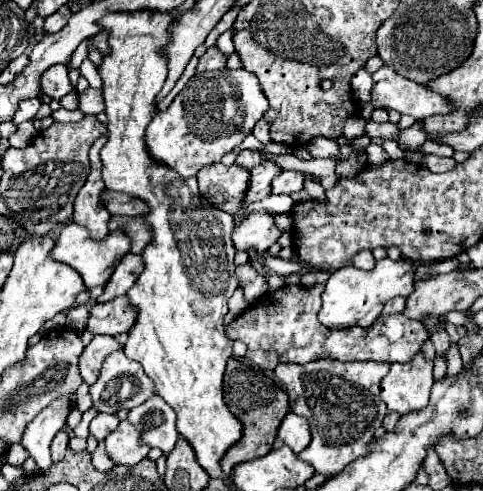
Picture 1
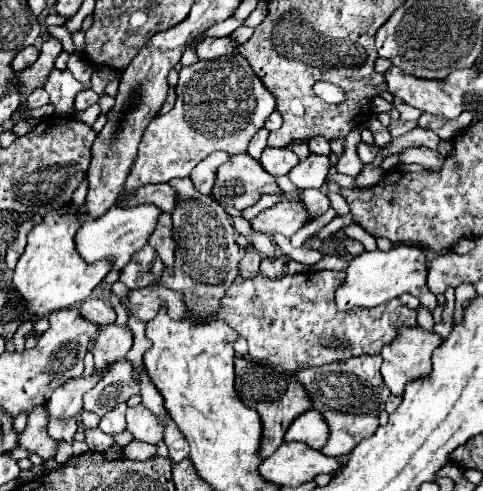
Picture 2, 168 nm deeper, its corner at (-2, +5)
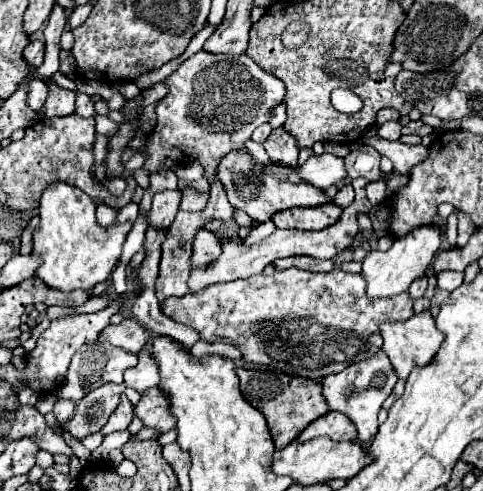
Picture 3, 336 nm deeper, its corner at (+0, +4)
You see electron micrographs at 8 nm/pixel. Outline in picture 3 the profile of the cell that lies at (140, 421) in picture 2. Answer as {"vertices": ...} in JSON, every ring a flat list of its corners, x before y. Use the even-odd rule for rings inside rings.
{"vertices":[[151,387,143,393,139,405,135,405,135,415,141,417,147,427,153,427,161,433,167,433,171,427,175,427,169,397,165,397,165,393,159,387]]}

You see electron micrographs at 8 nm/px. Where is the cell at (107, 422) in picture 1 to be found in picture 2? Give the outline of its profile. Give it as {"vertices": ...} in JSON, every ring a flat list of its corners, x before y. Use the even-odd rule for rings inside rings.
{"vertices":[[119,404,119,406,113,408,111,412,107,412,107,414,101,418,99,428,101,428,105,434,123,432,123,430,125,430,125,408,127,408,127,404]]}

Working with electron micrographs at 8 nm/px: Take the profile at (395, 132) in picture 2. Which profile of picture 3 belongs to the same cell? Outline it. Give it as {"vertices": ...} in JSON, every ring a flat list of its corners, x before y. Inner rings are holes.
{"vertices":[[411,121,411,123,407,123,407,125,403,127,403,133,405,133,405,135,407,135,407,133,413,133,413,135,419,135,419,137,425,137,425,135,433,133,433,129,431,129,429,125,425,125,423,121]]}

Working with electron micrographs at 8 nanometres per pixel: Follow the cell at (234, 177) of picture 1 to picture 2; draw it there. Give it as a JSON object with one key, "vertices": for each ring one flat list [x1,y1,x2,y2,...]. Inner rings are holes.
{"vertices":[[247,154,231,156,217,168,211,194,223,206,245,210,259,202,261,194,281,192,275,178,263,172,261,164]]}

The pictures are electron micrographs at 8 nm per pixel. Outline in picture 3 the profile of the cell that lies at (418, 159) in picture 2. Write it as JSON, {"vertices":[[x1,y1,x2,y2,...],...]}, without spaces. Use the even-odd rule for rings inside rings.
{"vertices":[[369,135,369,137,363,139,363,143,371,145,375,151,389,157,393,161,395,171,399,171,401,175,407,175,411,171,411,167,425,161,425,157,429,155,427,147,423,147,423,145,407,145,407,143,401,143,401,141,385,141,379,135]]}

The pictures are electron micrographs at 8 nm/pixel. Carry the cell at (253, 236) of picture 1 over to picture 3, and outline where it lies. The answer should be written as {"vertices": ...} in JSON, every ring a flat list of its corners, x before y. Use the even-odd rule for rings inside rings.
{"vertices":[[335,203,319,205,317,209,287,209,285,213,277,213,273,223,281,229,305,229,319,231,339,221,343,209]]}

